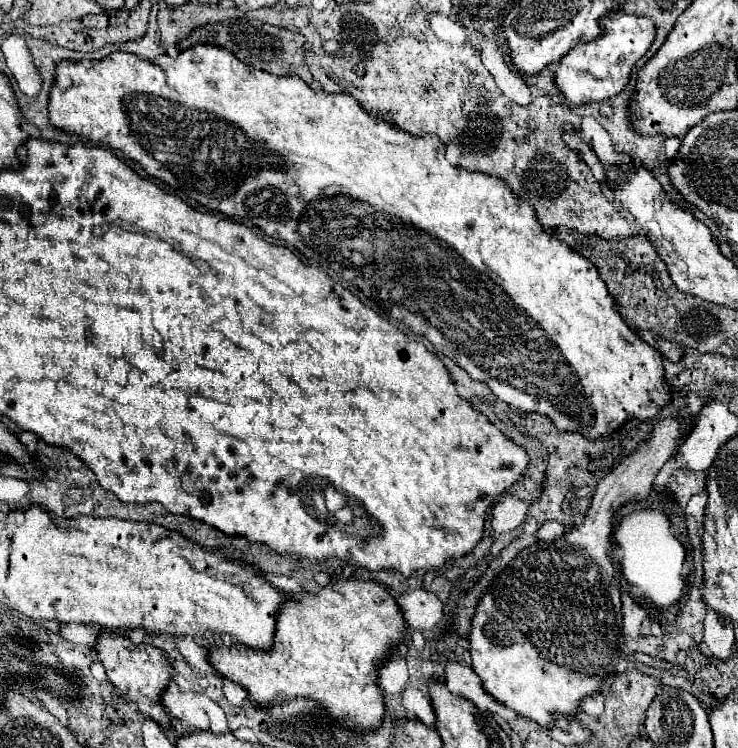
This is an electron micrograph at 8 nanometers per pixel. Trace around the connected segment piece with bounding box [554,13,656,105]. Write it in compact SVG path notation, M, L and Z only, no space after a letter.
M614 13L600 21L602 35L590 43L576 45L558 63L554 71L554 85L562 97L574 105L584 105L592 101L604 101L618 95L630 79L630 71L636 61L648 51L654 41L654 23L648 17Z

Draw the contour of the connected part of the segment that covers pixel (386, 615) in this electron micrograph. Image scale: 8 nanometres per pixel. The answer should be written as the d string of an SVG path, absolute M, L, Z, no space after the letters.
M338 577L332 579L318 593L308 593L300 599L292 597L284 603L278 613L272 651L254 651L236 645L210 647L210 659L214 669L224 677L240 683L248 691L250 701L258 707L268 707L272 703L304 697L320 703L320 707L326 709L330 719L342 729L369 731L380 729L382 717L386 713L384 691L378 685L378 669L390 657L390 653L394 653L394 649L404 645L406 629L408 627L396 599L388 591L380 589L378 583Z

